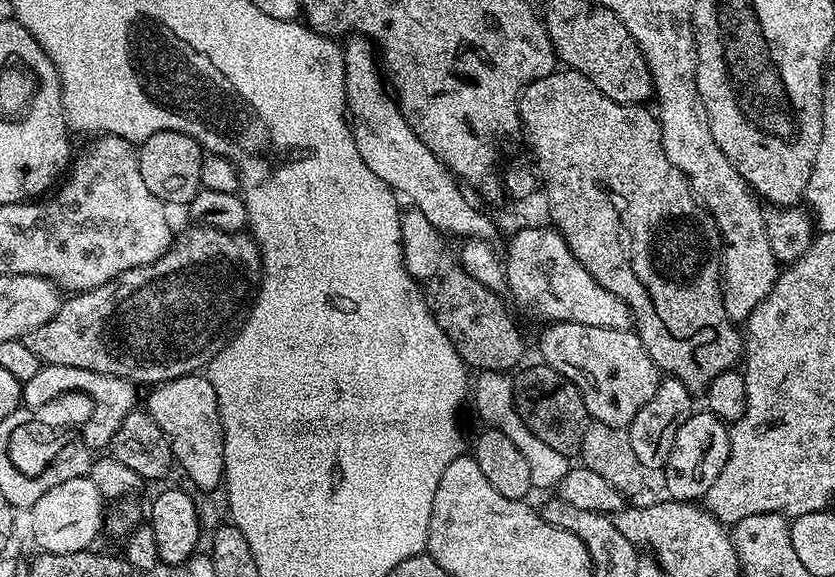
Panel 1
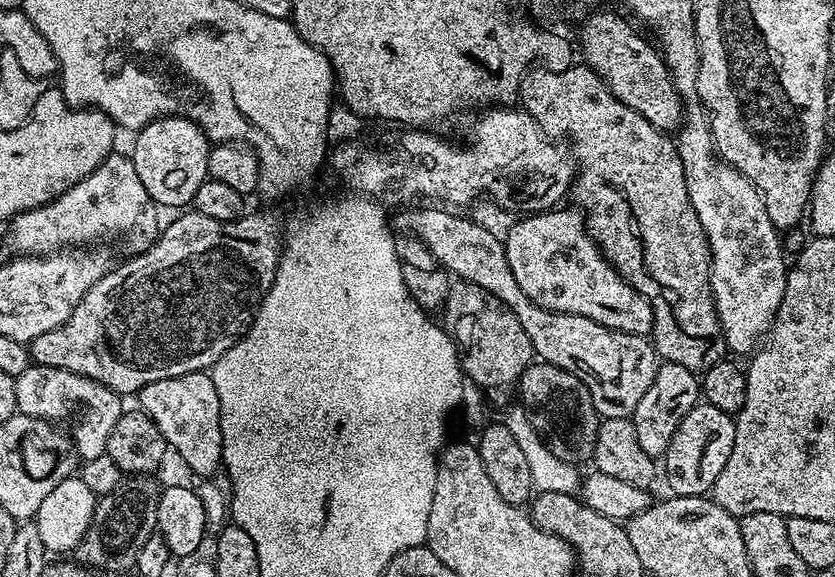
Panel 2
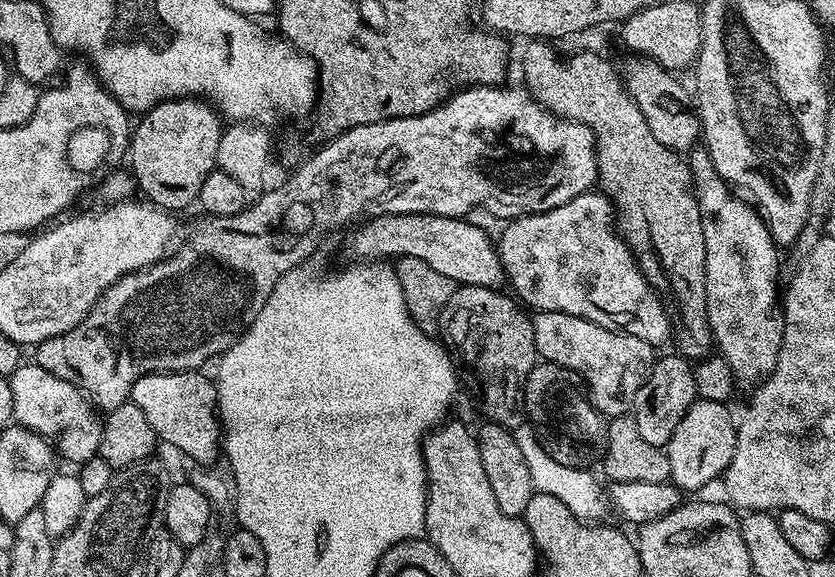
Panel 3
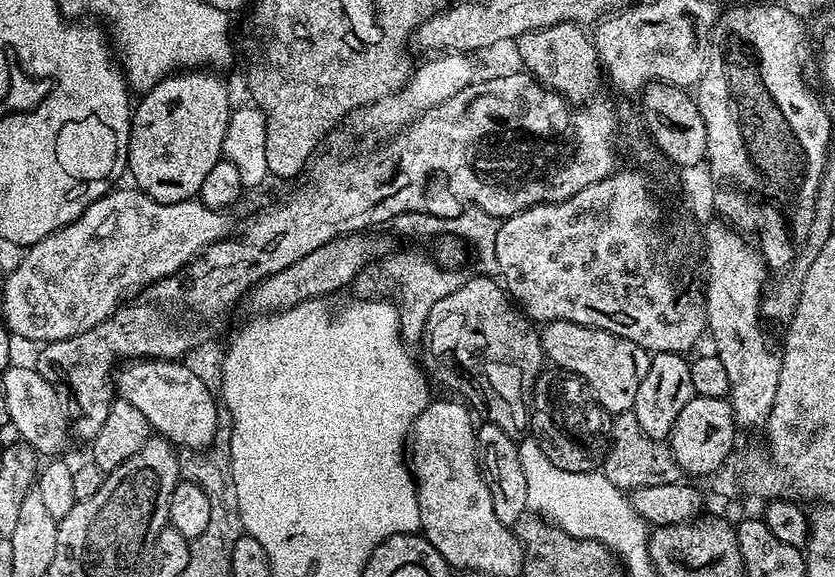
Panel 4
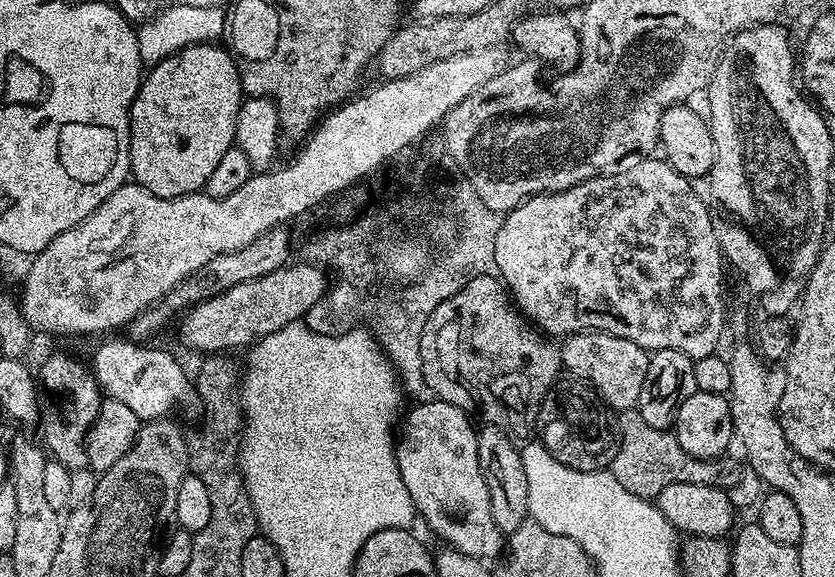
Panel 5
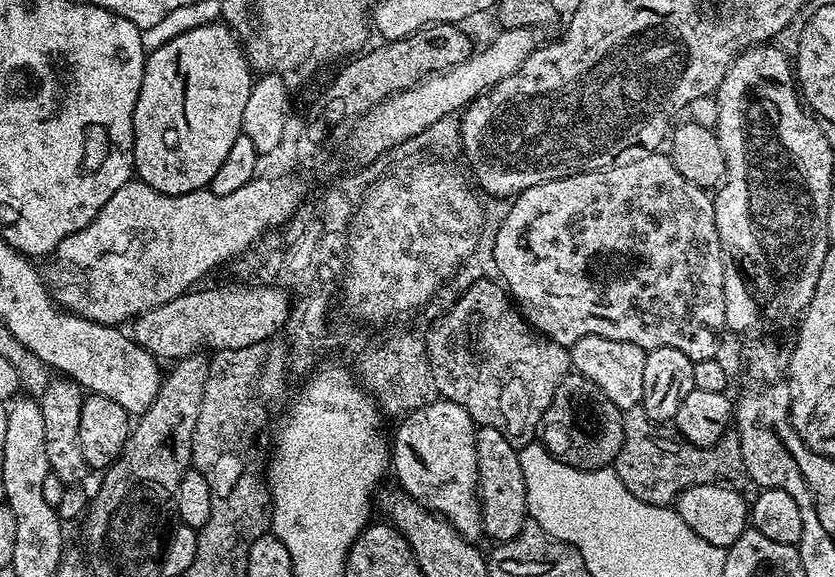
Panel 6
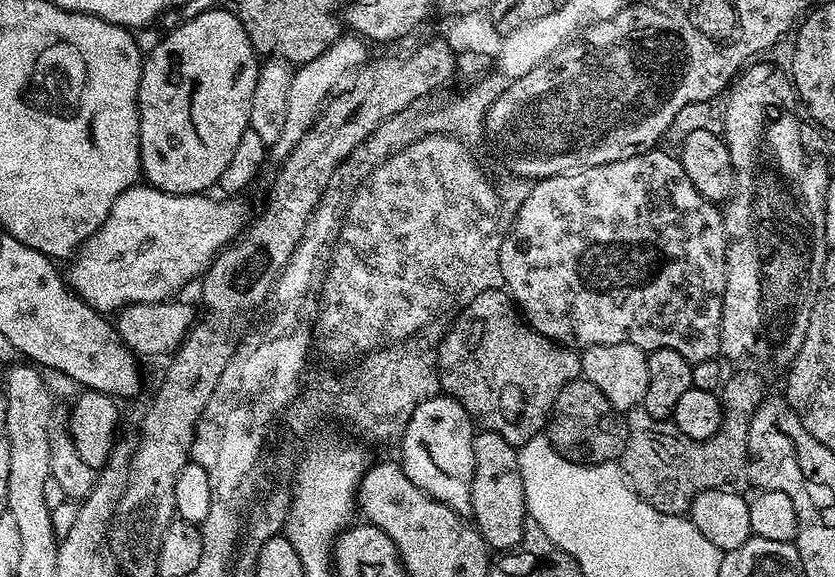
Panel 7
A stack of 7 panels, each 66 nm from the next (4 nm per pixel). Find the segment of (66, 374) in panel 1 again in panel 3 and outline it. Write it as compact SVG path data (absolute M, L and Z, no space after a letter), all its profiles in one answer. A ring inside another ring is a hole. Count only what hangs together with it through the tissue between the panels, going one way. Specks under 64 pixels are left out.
M34 362L21 363L8 381L10 394L14 394L15 423L19 427L29 428L44 437L73 466L81 466L98 456L104 425L93 401L76 385L50 374L50 370L42 370L42 366Z

